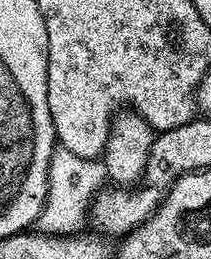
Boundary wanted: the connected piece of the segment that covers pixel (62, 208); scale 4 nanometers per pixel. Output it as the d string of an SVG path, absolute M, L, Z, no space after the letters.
M61 145L55 146L48 169L48 193L44 209L38 214L37 230L43 235L76 235L88 219L90 204L95 195L107 186L106 164L101 158L85 159L68 153Z

